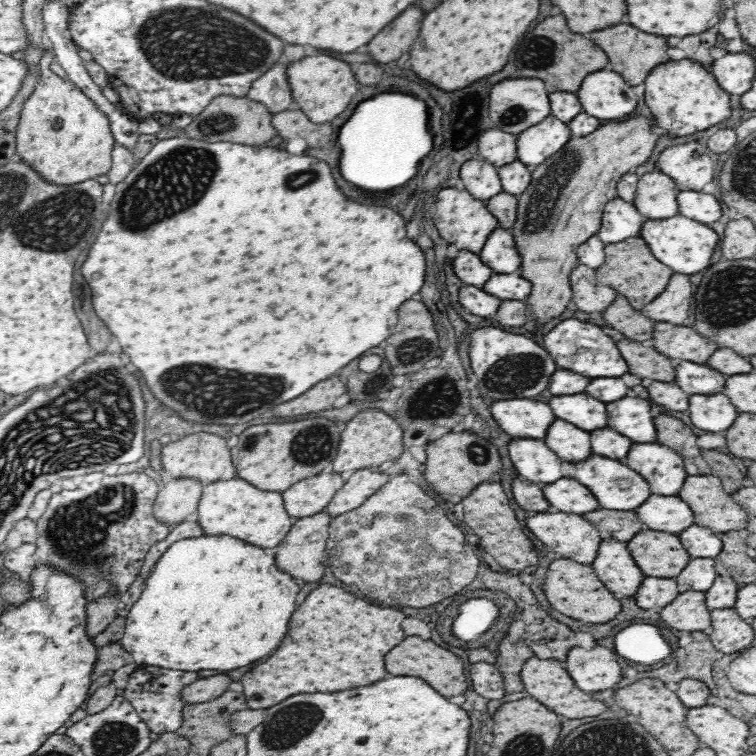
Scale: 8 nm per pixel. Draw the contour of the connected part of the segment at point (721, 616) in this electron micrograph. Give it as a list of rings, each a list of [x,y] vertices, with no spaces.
[[[733,608],[710,612],[712,644],[724,654],[744,651],[754,640],[751,622],[743,619]]]

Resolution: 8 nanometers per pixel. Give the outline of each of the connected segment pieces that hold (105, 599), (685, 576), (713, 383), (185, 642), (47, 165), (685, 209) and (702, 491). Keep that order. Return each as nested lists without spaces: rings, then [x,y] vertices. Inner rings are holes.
[[[110,593],[95,601],[86,603],[84,632],[90,637],[90,640],[104,632],[108,625],[112,624],[113,620],[116,620],[116,604],[118,602],[119,598],[116,597],[116,593]]]
[[[691,558],[688,566],[676,576],[680,592],[702,590],[706,592],[717,576],[715,560],[712,558]]]
[[[682,360],[676,366],[676,384],[686,394],[712,394],[724,390],[724,374],[718,370],[712,370],[704,364],[694,364],[688,360]]]
[[[202,535],[196,538],[179,540],[172,544],[153,566],[150,576],[144,582],[139,599],[125,618],[125,633],[120,643],[124,650],[133,656],[137,665],[150,665],[197,673],[200,670],[217,670],[220,673],[226,673],[229,670],[248,666],[250,662],[256,662],[256,660],[260,660],[264,656],[270,656],[278,648],[280,640],[288,632],[288,622],[292,618],[292,612],[296,610],[296,596],[298,596],[298,592],[300,592],[300,584],[294,581],[290,575],[276,567],[274,556],[268,554],[262,547],[243,543],[230,535]]]
[[[44,40],[42,58],[39,62],[41,72],[34,92],[22,104],[21,115],[15,132],[15,159],[28,164],[32,171],[40,175],[46,183],[65,187],[83,183],[85,180],[96,179],[100,174],[106,174],[112,166],[112,148],[115,138],[110,132],[108,117],[82,92],[82,89],[72,81],[57,76],[50,70],[50,63],[55,60],[53,46]]]
[[[680,191],[677,204],[681,216],[708,225],[722,217],[722,205],[712,194],[696,191]]]
[[[688,475],[677,496],[690,505],[696,524],[711,528],[716,533],[746,529],[748,526],[747,512],[736,504],[730,493],[724,491],[722,482],[716,475]]]

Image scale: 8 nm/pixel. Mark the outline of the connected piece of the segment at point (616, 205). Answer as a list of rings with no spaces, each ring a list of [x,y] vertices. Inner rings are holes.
[[[617,196],[608,202],[597,236],[605,245],[639,237],[644,221],[645,217],[636,209],[636,205]]]

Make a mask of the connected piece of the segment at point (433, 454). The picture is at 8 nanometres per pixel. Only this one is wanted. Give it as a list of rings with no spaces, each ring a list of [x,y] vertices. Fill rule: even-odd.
[[[470,430],[459,433],[450,431],[440,439],[428,443],[425,472],[422,475],[428,486],[434,488],[444,500],[458,504],[476,488],[474,484],[488,482],[494,472],[502,470],[502,460],[500,460],[500,454],[496,448],[491,440],[486,440],[484,436],[472,434]]]

